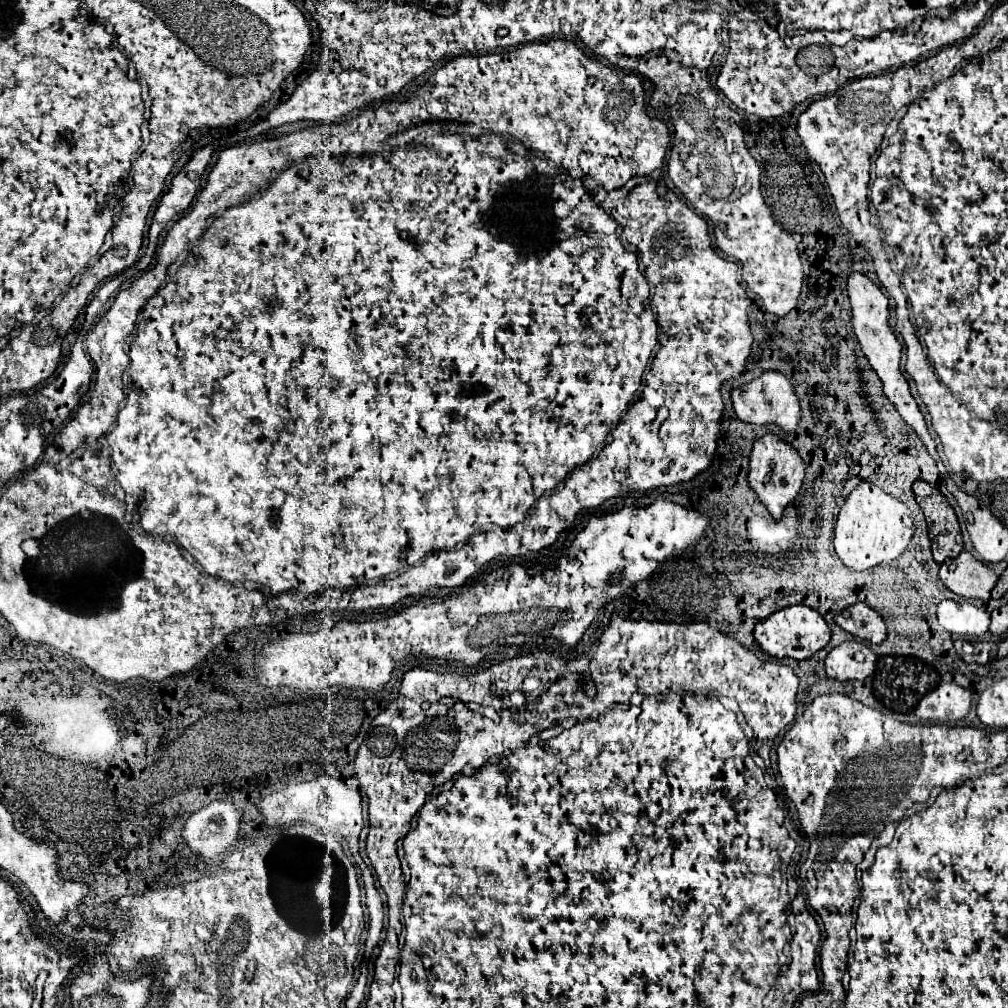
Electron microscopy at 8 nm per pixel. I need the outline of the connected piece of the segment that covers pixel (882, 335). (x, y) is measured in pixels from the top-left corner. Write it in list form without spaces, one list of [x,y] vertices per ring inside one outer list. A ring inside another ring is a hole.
[[[853,272],[849,276],[849,284],[847,284],[847,290],[849,290],[849,300],[851,300],[851,306],[853,306],[853,330],[855,330],[855,336],[859,338],[861,346],[863,346],[863,352],[871,364],[871,368],[877,372],[877,376],[881,378],[883,382],[883,392],[885,396],[891,400],[891,404],[897,408],[897,412],[901,414],[901,418],[917,432],[917,436],[923,440],[925,448],[927,446],[933,446],[933,440],[929,436],[929,430],[927,430],[927,424],[925,424],[925,418],[915,402],[915,398],[911,396],[909,392],[909,384],[905,380],[905,376],[901,374],[901,368],[899,368],[899,360],[901,360],[901,342],[899,338],[895,336],[895,332],[891,330],[889,326],[889,300],[887,296],[881,292],[881,288],[877,284],[873,284],[867,276],[859,274],[859,272]]]

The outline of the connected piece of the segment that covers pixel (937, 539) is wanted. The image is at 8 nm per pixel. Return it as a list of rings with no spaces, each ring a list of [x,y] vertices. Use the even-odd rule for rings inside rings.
[[[917,480],[913,484],[913,492],[929,526],[935,562],[943,564],[947,558],[959,556],[963,550],[963,538],[955,510],[949,506],[947,498],[935,486],[923,480]]]

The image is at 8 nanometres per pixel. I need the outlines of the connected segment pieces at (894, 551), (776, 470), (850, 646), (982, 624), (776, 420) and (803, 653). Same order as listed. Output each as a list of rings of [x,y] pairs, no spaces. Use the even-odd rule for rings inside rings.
[[[859,484],[847,498],[835,524],[835,552],[851,570],[869,570],[883,562],[897,560],[909,546],[915,532],[911,510],[875,484]]]
[[[767,434],[767,436],[759,438],[753,446],[749,460],[751,460],[749,474],[747,474],[749,486],[755,492],[755,496],[759,498],[759,502],[769,510],[773,520],[779,520],[783,516],[783,510],[797,498],[797,494],[801,490],[801,482],[805,476],[805,464],[801,460],[799,452],[775,434]]]
[[[843,642],[833,648],[825,658],[825,670],[829,678],[839,682],[845,680],[865,680],[873,674],[877,664],[877,654],[861,642]],[[861,652],[863,660],[857,660],[855,654]]]
[[[943,600],[937,608],[939,624],[949,630],[951,634],[971,634],[971,636],[983,636],[989,630],[989,614],[971,602],[959,602],[959,600]]]
[[[763,372],[759,378],[743,384],[741,388],[735,388],[731,392],[731,400],[737,418],[745,424],[757,424],[757,426],[777,424],[785,434],[791,434],[795,432],[801,420],[799,398],[795,396],[793,384],[781,372]]]
[[[797,604],[797,606],[787,606],[783,610],[771,614],[769,618],[757,622],[755,640],[767,654],[771,654],[775,658],[787,656],[787,658],[795,658],[795,660],[805,660],[805,658],[811,658],[817,650],[827,646],[827,642],[831,640],[831,630],[819,612],[815,612],[809,606]]]

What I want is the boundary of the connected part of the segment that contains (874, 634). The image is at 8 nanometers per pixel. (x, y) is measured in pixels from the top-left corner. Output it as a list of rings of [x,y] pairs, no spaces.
[[[853,604],[835,616],[835,622],[853,636],[859,636],[867,642],[881,644],[887,638],[887,628],[883,618],[869,608],[867,604]]]

